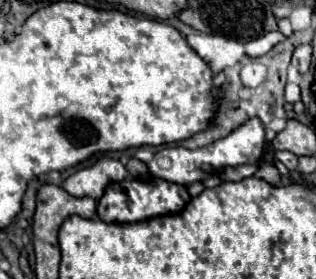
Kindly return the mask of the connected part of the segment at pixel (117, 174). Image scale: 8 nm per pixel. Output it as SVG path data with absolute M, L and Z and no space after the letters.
M102 157L92 167L80 169L74 175L70 175L62 187L74 197L92 197L98 201L100 195L104 195L104 189L108 187L108 183L118 183L118 181L124 181L126 177L128 177L128 171L120 161Z

